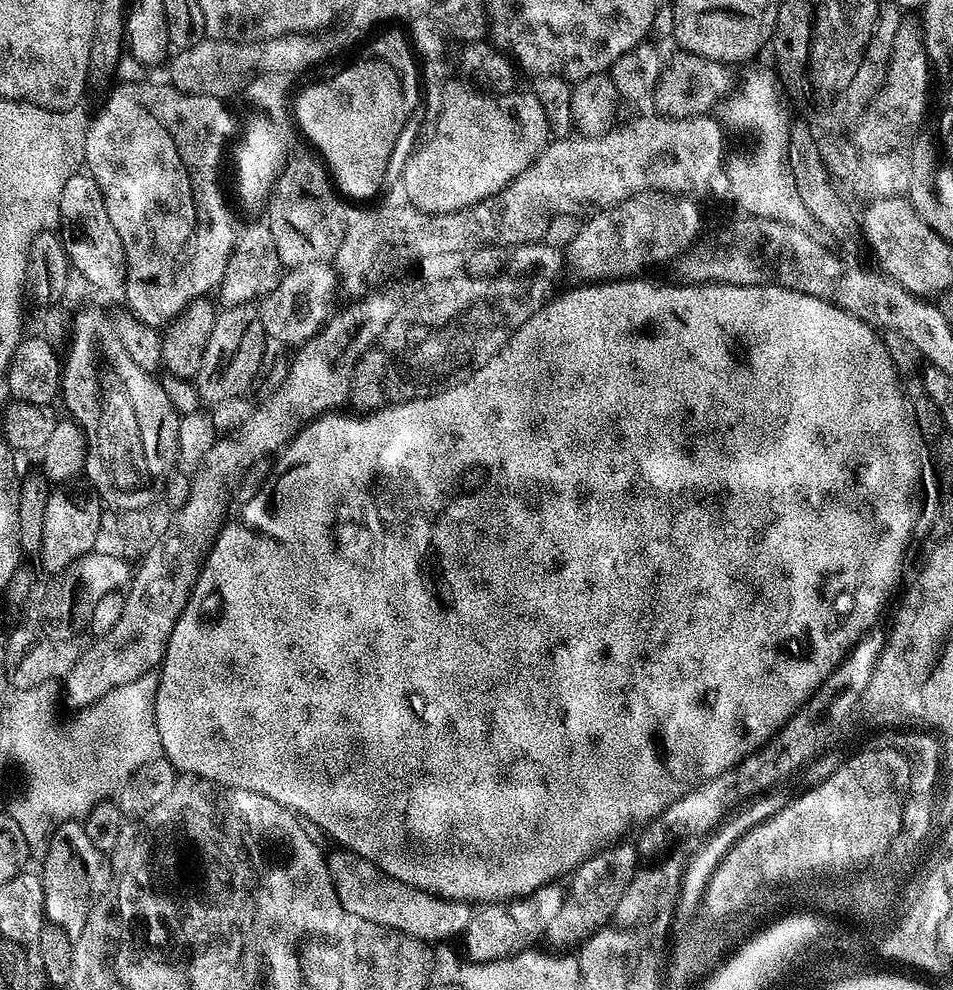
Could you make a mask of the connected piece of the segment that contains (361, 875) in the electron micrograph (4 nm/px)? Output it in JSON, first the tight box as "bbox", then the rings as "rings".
{"bbox":[326,850,473,946],"rings":[[[347,850],[335,851],[329,851],[326,856],[330,878],[338,894],[338,902],[342,902],[342,906],[346,906],[350,914],[355,914],[366,922],[374,922],[374,926],[400,932],[428,946],[452,942],[448,940],[454,939],[455,936],[463,937],[473,927],[473,909],[467,903],[442,900],[427,892],[419,892],[416,888],[408,888],[394,878],[384,875],[368,860],[361,860]]]}

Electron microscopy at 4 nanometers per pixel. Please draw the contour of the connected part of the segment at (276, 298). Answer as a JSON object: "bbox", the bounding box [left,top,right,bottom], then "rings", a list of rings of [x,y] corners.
{"bbox":[258,266,338,348],"rings":[[[328,266],[296,270],[285,275],[278,287],[258,304],[258,319],[264,327],[265,337],[269,341],[277,340],[280,344],[289,344],[292,348],[315,341],[321,328],[333,315],[336,284],[338,285],[337,273]]]}

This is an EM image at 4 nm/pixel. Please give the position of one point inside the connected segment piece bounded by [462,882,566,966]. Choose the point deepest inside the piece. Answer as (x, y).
(526, 921)

